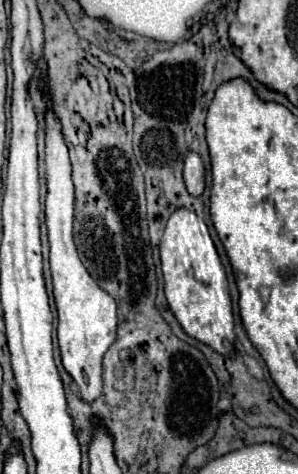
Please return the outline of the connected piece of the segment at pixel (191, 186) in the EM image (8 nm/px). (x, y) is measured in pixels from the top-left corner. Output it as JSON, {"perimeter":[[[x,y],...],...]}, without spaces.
{"perimeter":[[[190,151],[184,159],[184,183],[190,195],[200,195],[204,191],[204,165],[198,153]]]}

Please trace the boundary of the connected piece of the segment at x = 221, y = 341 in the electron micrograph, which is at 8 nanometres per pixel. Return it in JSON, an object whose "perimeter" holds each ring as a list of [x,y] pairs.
{"perimeter":[[[180,207],[170,215],[160,241],[160,259],[164,293],[182,329],[220,355],[234,355],[234,317],[226,273],[206,223],[194,211]]]}

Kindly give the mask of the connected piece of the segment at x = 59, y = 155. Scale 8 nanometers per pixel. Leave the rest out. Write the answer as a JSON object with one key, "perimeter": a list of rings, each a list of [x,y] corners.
{"perimeter":[[[46,113],[46,225],[50,237],[50,271],[54,285],[54,303],[58,309],[58,345],[62,365],[80,389],[80,397],[92,403],[102,393],[102,357],[116,339],[116,301],[102,291],[82,265],[72,241],[72,211],[74,211],[74,185],[70,177],[68,147],[60,131],[58,119]]]}

